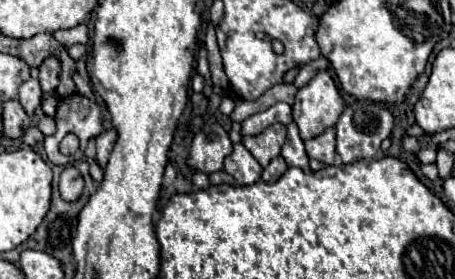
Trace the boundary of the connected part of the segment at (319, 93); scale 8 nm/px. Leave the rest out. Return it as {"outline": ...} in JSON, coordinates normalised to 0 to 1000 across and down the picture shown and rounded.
{"outline":[[[710,251],[666,315],[657,315],[644,373],[644,437],[666,502],[684,502],[732,459],[758,373],[732,280]]]}

